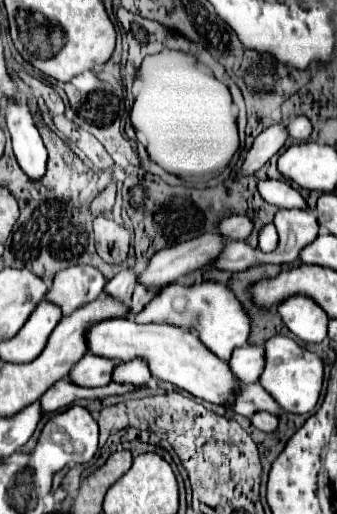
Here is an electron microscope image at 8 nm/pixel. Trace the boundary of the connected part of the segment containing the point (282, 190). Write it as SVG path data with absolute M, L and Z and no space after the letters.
M262 180L262 182L258 182L258 192L268 204L274 204L278 208L308 210L308 204L300 196L300 192L284 180Z

